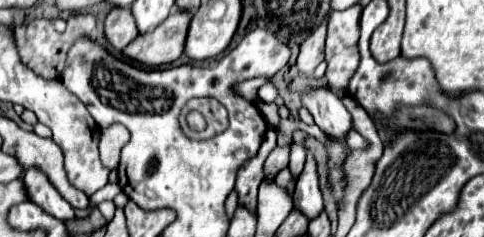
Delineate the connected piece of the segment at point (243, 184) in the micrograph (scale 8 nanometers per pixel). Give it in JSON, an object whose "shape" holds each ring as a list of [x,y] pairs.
{"shape":[[[271,129],[271,131],[267,131],[267,135],[265,135],[265,139],[261,143],[259,153],[253,159],[249,159],[243,169],[239,169],[235,189],[239,193],[239,203],[249,207],[251,211],[257,205],[257,187],[263,181],[263,163],[265,163],[267,155],[273,151],[275,143],[277,143],[277,135]]]}

